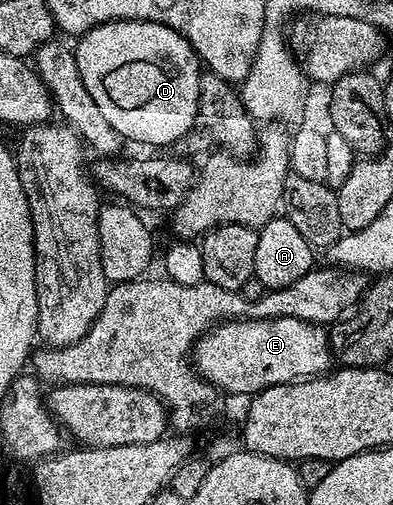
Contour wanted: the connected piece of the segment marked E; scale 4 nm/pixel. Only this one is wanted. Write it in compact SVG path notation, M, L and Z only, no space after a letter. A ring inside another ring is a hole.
M270 317L260 321L236 319L211 326L195 343L193 364L202 380L227 393L254 395L274 385L290 385L308 377L326 374L332 368L331 339L328 330L296 317Z

